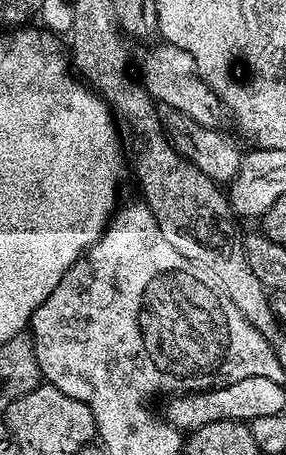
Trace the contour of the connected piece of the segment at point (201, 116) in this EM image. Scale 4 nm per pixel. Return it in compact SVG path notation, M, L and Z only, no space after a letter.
M165 41L159 44L159 47L154 47L142 55L140 82L150 94L151 99L157 101L162 107L171 107L184 113L184 117L192 117L192 121L200 125L221 128L223 126L222 115L224 119L222 102L198 75L196 61L192 61L192 57L176 45Z

